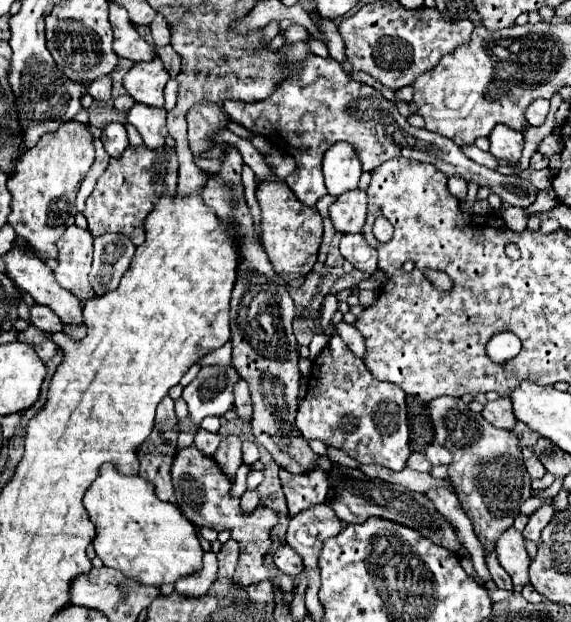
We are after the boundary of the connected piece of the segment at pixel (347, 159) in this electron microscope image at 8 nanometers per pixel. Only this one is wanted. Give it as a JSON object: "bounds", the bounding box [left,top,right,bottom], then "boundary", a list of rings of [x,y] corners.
{"bounds":[323,141,363,197],"boundary":[[[341,141],[335,143],[331,149],[327,149],[323,157],[323,175],[325,175],[327,191],[331,195],[337,197],[345,191],[357,189],[361,173],[363,173],[361,159],[353,145]]]}

